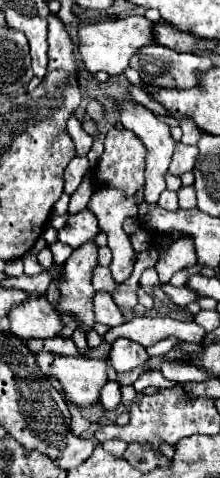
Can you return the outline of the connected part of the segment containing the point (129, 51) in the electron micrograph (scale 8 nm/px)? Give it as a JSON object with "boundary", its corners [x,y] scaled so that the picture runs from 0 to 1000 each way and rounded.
{"boundary":[[[586,33],[586,38],[495,38],[477,46],[386,46],[350,54],[359,75],[359,126],[377,130],[386,146],[405,155],[432,155],[450,146],[486,151],[495,159],[550,155],[586,138],[586,121],[614,113],[614,105],[695,92],[668,63],[686,63],[695,46],[677,46],[659,33]]]}

